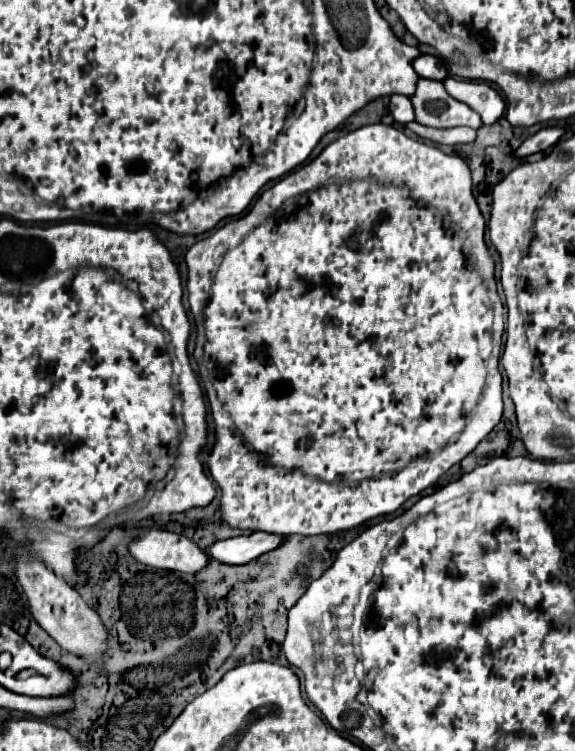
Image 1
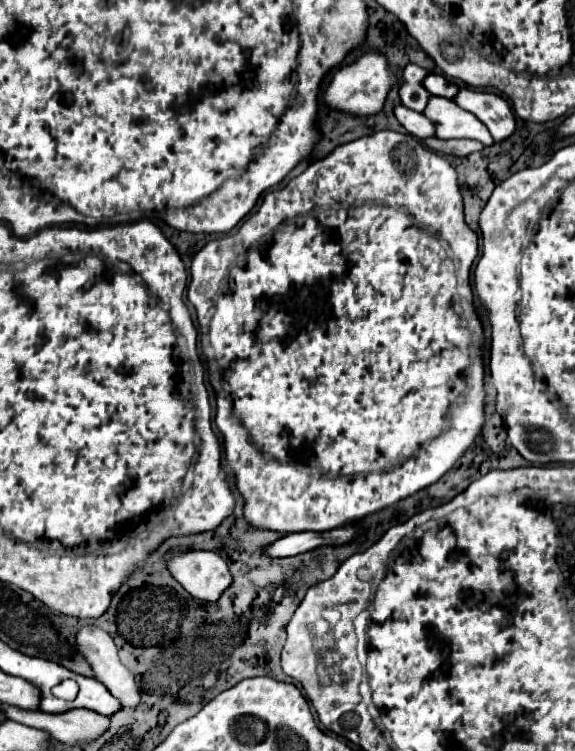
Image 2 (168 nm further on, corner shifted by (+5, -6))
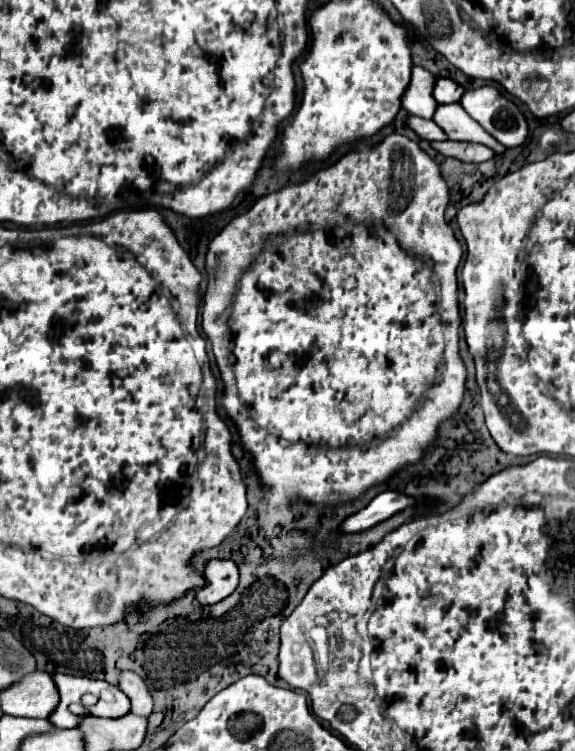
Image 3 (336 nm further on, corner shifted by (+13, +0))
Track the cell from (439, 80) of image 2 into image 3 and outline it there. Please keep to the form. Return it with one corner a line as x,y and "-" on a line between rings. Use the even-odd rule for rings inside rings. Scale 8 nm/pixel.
437,78
437,86
433,90
433,96
439,104
455,104
461,100
461,94
465,94
465,88
451,78

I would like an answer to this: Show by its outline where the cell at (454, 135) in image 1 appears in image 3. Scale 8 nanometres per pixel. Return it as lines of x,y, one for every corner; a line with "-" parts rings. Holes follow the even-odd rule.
431,142
431,146
449,158
457,158
461,162
487,162
495,156
495,152
483,144
469,144
469,142

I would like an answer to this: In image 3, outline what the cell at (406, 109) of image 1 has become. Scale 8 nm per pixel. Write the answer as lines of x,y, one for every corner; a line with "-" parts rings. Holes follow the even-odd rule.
411,116
409,118
409,126
425,140
433,142
433,140
447,140
447,134
433,122
433,120
425,120
425,118
417,118
417,116

